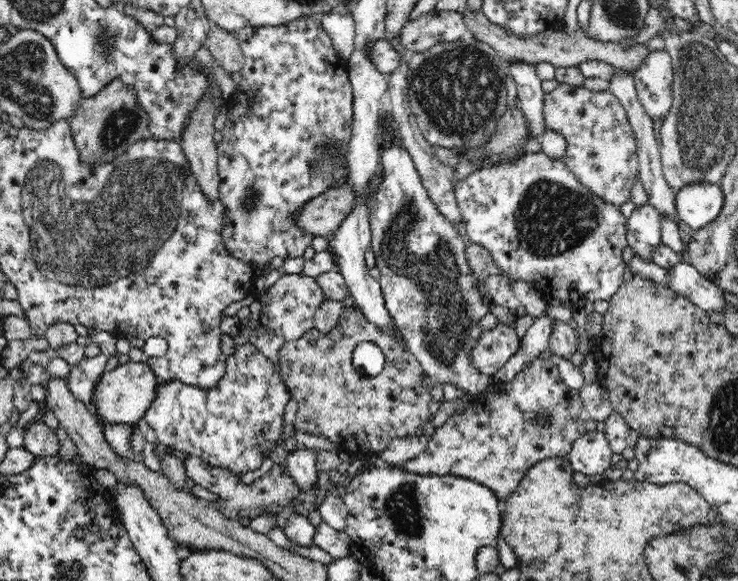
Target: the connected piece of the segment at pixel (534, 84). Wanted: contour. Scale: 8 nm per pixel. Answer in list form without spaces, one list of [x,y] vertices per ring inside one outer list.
[[[510,64],[508,68],[509,73],[512,74],[517,86],[517,107],[522,111],[527,131],[531,139],[537,138],[540,140],[542,134],[546,132],[546,121],[544,121],[544,90],[540,83],[542,80],[537,77],[535,73],[534,64]]]

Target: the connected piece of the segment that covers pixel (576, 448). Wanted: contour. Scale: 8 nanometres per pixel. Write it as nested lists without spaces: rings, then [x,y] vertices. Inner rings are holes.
[[[588,431],[580,436],[572,445],[566,459],[571,464],[573,472],[584,476],[603,476],[604,470],[611,466],[612,449],[604,432]]]

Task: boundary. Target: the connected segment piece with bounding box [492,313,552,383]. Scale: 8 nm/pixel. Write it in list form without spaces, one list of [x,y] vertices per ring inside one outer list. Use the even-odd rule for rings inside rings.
[[[545,313],[540,317],[534,317],[534,323],[521,338],[519,349],[492,375],[492,378],[501,383],[511,382],[518,372],[524,370],[526,364],[530,364],[536,358],[545,357],[544,353],[549,350],[550,333],[552,333],[552,319]]]

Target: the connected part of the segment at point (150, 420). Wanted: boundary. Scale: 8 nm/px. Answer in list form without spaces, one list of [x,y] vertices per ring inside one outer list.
[[[240,341],[236,353],[226,358],[226,374],[213,390],[200,390],[177,381],[159,382],[156,396],[144,411],[141,424],[153,428],[161,444],[180,452],[203,458],[215,467],[230,468],[234,475],[260,468],[269,451],[280,438],[285,406],[290,397],[279,375],[278,365],[270,360],[254,343]]]

